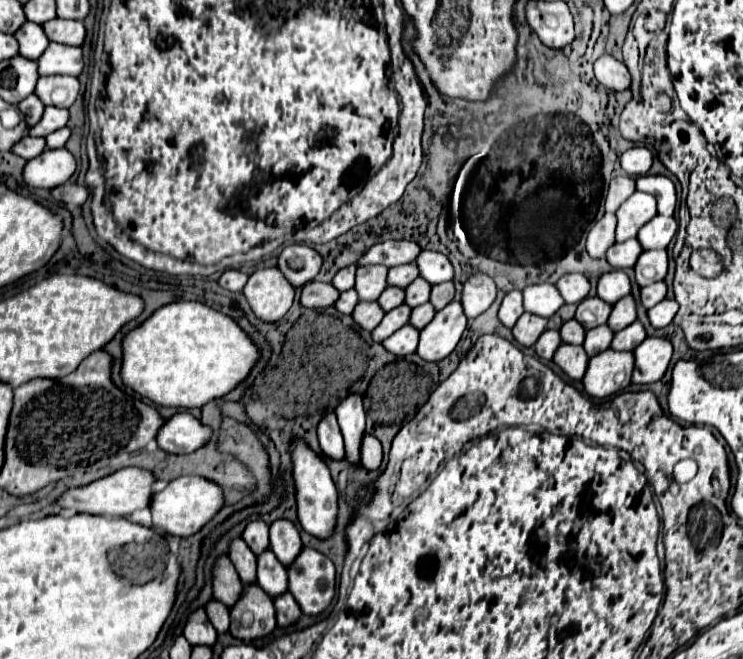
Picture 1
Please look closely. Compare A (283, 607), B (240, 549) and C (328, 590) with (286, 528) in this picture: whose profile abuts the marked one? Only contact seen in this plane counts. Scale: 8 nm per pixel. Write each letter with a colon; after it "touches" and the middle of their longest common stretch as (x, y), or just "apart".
A: apart
B: apart
C: touches (296, 557)

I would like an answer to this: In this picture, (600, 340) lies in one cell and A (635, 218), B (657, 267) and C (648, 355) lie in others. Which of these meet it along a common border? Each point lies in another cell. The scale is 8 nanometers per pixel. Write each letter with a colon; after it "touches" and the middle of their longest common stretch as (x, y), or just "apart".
A: apart
B: apart
C: apart

